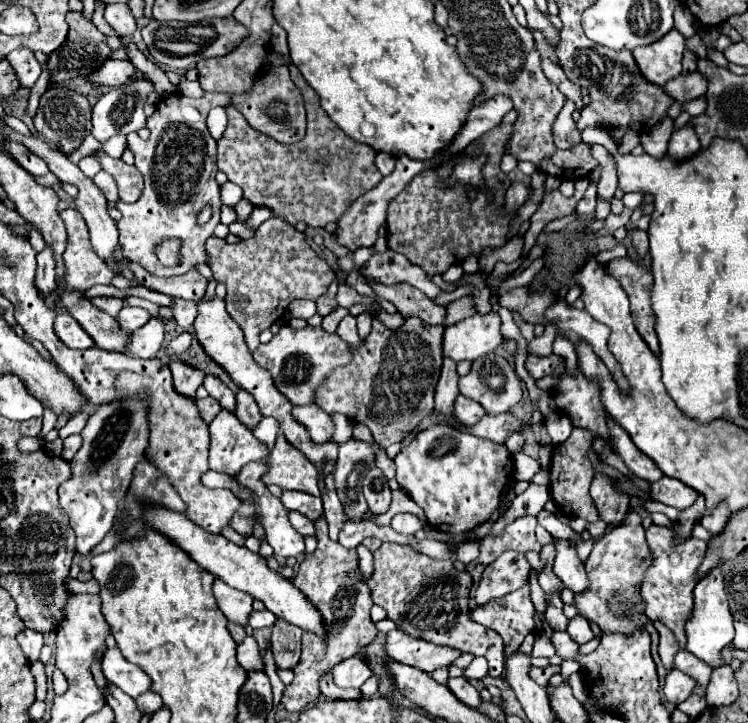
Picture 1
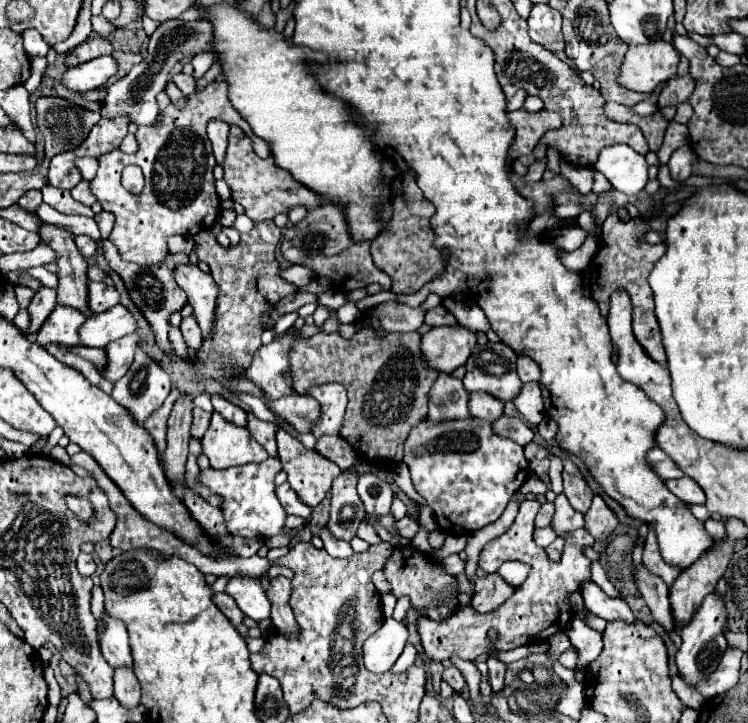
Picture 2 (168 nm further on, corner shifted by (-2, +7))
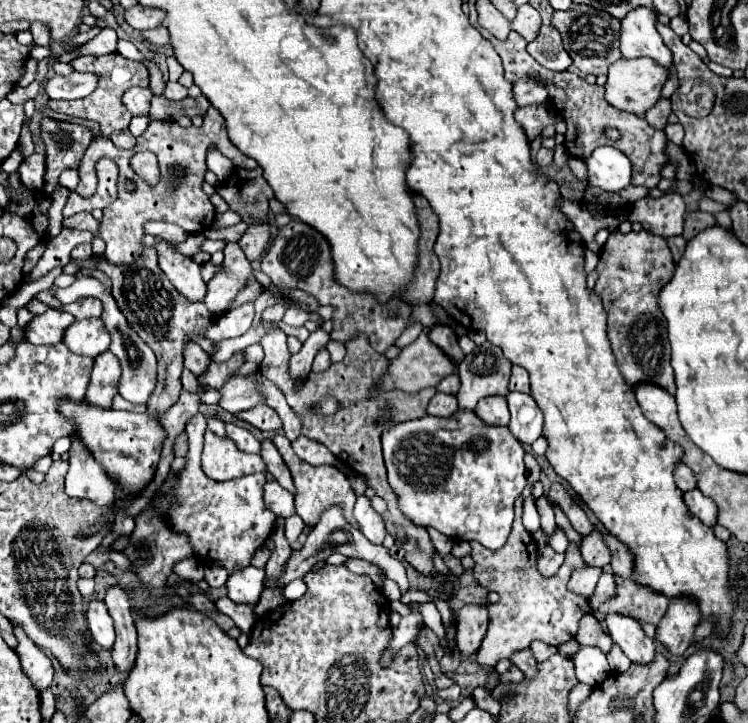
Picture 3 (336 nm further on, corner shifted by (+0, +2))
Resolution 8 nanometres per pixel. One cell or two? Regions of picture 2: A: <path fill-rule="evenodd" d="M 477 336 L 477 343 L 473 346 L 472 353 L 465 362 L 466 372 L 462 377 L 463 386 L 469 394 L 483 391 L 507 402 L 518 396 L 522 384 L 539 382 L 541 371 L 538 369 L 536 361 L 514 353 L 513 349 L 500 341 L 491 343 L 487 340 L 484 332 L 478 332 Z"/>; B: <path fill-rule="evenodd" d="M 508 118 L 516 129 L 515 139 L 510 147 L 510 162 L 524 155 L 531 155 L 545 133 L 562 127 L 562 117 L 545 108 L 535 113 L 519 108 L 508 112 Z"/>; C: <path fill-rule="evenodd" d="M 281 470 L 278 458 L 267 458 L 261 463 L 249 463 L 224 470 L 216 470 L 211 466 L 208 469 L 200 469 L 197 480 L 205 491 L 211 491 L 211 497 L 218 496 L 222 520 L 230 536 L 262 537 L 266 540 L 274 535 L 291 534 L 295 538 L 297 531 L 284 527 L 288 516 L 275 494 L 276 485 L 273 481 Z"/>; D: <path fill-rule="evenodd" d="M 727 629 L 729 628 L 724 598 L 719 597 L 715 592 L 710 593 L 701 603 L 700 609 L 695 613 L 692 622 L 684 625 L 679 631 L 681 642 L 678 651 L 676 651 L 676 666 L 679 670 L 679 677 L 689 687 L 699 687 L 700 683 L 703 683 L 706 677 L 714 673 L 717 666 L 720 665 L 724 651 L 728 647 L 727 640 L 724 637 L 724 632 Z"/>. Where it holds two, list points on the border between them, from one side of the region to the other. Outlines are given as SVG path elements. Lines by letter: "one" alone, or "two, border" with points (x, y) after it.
A: two, border (518, 355), (515, 359), (514, 367), (516, 375), (522, 383)
B: one
C: one
D: one

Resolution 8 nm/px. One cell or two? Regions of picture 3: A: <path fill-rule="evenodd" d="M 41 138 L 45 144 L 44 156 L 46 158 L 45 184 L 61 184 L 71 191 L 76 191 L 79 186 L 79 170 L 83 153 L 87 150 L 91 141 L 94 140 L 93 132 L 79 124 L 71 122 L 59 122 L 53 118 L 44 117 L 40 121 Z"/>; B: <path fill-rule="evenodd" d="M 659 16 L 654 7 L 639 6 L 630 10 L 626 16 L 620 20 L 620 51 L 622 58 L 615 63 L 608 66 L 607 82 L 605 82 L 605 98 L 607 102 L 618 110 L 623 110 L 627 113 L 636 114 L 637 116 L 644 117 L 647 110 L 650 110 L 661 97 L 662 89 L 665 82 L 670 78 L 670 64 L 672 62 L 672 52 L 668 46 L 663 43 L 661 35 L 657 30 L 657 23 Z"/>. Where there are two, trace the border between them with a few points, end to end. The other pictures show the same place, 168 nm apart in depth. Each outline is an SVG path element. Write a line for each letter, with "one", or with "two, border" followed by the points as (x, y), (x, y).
A: two, border (77, 169), (64, 169), (58, 175), (58, 182)
B: two, border (622, 58), (646, 56), (667, 69)

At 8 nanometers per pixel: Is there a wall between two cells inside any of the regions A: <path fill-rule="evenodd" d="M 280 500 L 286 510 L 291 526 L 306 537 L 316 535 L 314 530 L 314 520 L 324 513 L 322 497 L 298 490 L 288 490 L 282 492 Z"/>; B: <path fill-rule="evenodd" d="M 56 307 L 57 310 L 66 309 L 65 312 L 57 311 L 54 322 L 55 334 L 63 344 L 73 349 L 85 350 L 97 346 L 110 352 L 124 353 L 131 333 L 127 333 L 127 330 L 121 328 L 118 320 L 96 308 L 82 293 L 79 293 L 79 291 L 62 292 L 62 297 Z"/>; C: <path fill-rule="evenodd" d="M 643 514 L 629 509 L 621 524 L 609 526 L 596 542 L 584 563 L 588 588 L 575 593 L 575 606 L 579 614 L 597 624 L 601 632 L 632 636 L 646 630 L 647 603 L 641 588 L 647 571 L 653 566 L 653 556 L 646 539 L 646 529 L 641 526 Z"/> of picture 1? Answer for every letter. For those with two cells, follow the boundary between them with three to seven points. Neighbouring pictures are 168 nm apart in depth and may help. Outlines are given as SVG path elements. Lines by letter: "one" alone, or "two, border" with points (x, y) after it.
A: two, border (288, 511), (300, 511), (313, 520)
B: two, border (67, 310), (82, 328), (96, 345)
C: one

